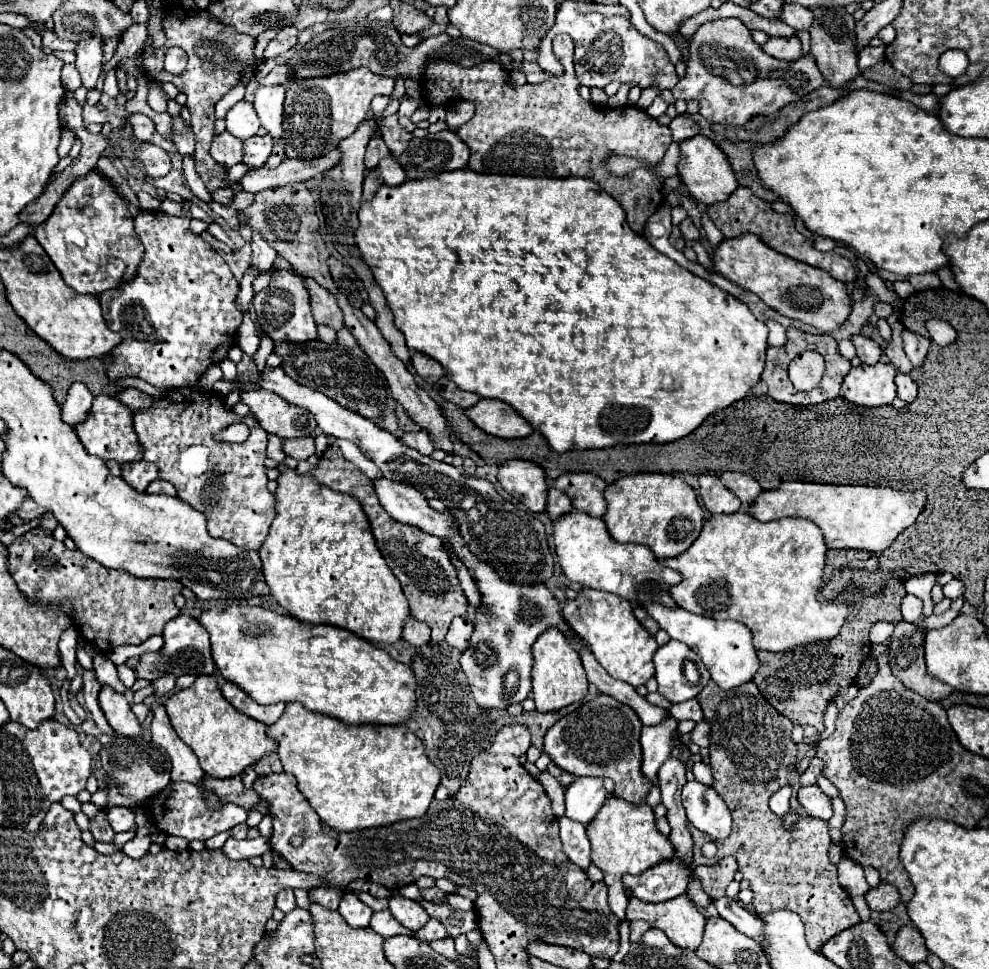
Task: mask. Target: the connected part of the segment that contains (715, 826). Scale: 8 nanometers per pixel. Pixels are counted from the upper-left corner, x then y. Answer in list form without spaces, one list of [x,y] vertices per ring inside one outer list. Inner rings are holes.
[[[688,781],[682,789],[682,803],[688,821],[696,829],[704,831],[712,839],[726,839],[730,835],[730,811],[712,787]]]

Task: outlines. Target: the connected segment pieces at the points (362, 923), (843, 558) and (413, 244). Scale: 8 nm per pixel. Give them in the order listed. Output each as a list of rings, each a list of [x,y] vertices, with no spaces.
[[[346,893],[346,895],[340,899],[338,913],[340,913],[340,915],[344,917],[344,921],[346,921],[350,927],[354,927],[354,929],[368,927],[370,917],[372,917],[372,909],[366,907],[360,899],[356,899],[354,893]]]
[[[830,549],[826,567],[850,567],[850,569],[866,569],[876,571],[878,559],[870,551],[860,549]]]
[[[458,169],[430,179],[408,179],[398,187],[380,185],[372,201],[362,201],[358,219],[360,227],[354,233],[356,247],[360,249],[362,261],[372,269],[374,281],[384,291],[386,303],[394,313],[394,325],[402,331],[408,349],[420,351],[442,363],[444,375],[462,391],[472,391],[480,397],[500,399],[512,405],[558,453],[570,449],[604,449],[620,443],[670,443],[682,439],[700,427],[714,411],[744,399],[764,371],[768,347],[766,323],[758,321],[742,301],[686,271],[676,261],[658,253],[642,235],[630,231],[616,199],[590,179],[480,175],[470,169]]]

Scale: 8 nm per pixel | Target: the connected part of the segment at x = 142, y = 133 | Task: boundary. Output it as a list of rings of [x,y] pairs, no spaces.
[[[130,113],[128,123],[132,125],[132,133],[138,141],[148,141],[154,133],[154,123],[142,113]]]

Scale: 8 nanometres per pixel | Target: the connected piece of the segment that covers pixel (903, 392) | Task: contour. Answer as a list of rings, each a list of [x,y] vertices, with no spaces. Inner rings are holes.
[[[898,373],[896,375],[896,385],[898,385],[898,397],[906,403],[912,403],[916,399],[916,383],[912,381],[910,375]]]

